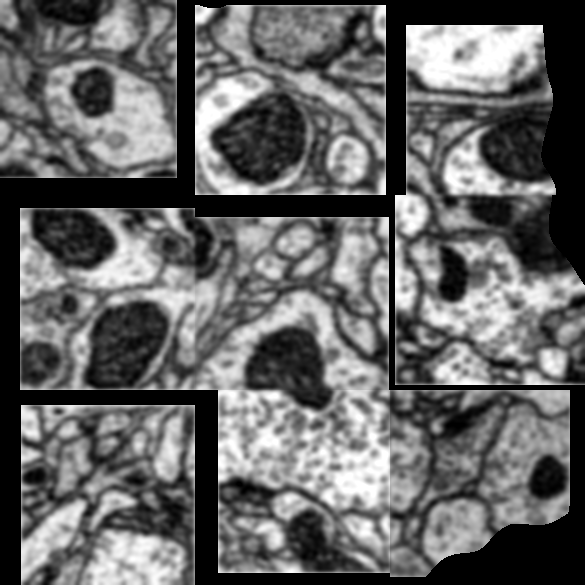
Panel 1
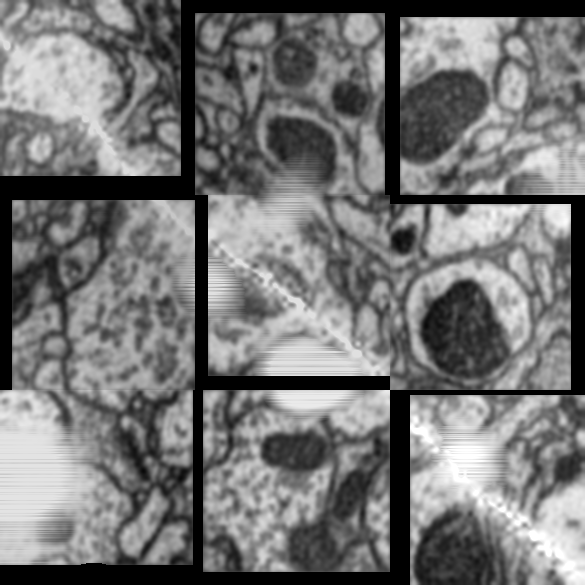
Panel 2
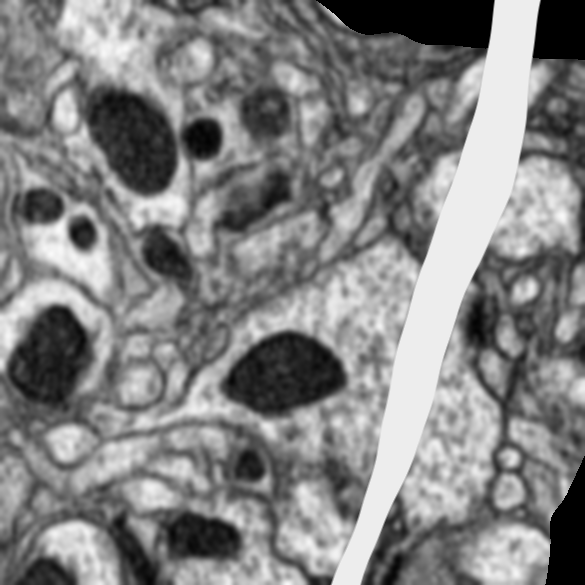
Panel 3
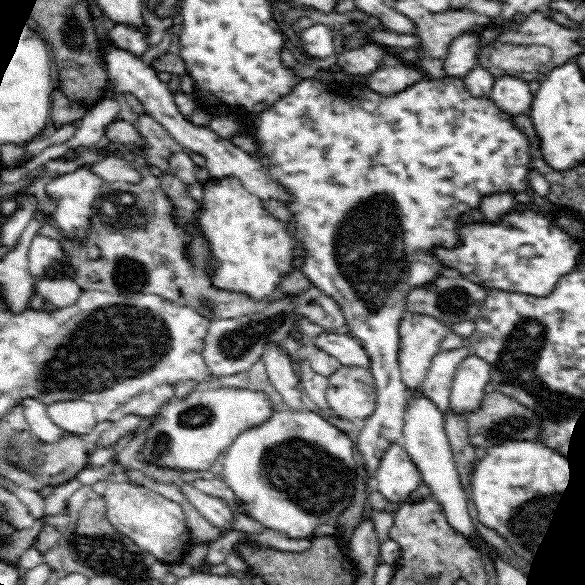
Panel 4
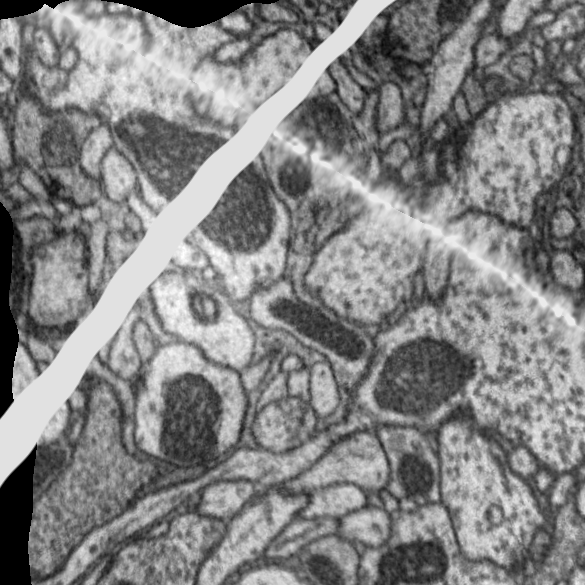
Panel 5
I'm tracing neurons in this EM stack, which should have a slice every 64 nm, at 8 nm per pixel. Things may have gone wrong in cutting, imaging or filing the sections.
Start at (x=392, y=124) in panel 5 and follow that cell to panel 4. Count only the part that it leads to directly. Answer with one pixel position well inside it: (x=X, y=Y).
(x=120, y=130)

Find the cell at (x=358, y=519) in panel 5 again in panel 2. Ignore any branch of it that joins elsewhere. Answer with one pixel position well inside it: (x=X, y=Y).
(x=364, y=413)

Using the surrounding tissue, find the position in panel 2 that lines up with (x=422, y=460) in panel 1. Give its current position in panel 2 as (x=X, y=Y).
(x=97, y=402)

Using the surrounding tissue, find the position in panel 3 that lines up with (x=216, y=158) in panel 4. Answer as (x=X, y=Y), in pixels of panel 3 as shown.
(x=347, y=205)

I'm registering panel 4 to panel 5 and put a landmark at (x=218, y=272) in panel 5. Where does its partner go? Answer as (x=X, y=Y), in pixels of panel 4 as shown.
(x=178, y=386)

